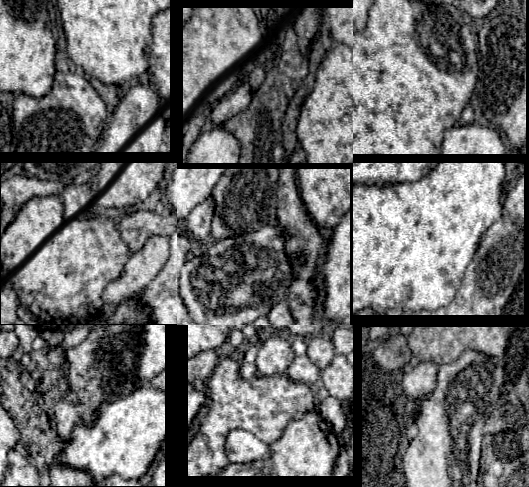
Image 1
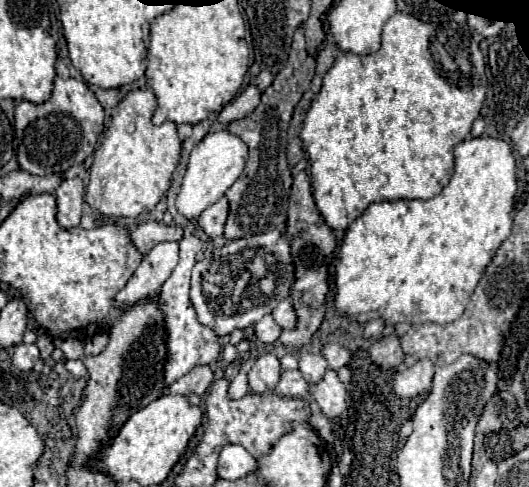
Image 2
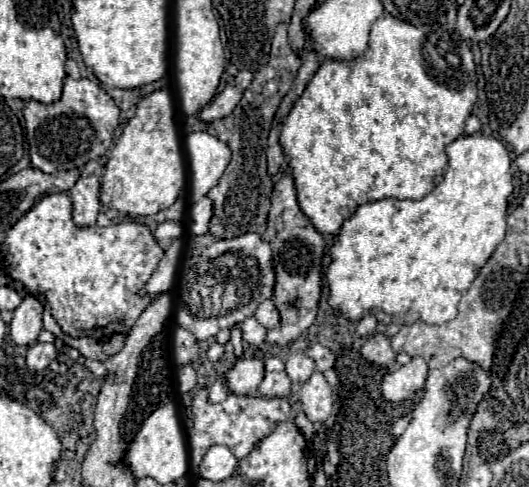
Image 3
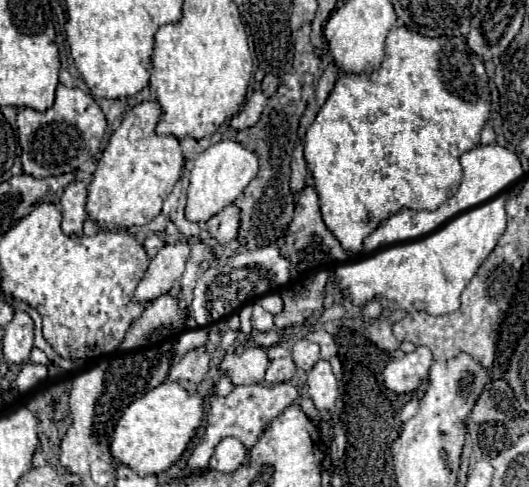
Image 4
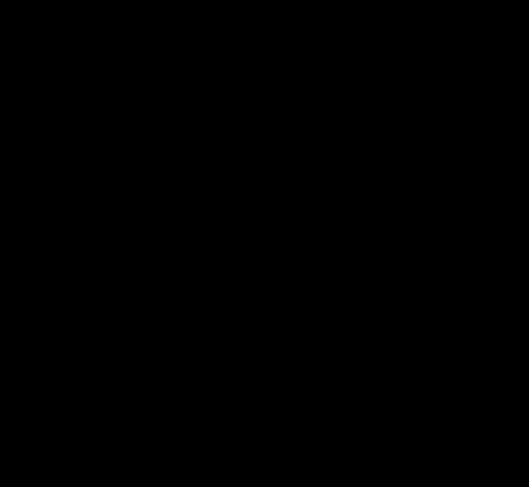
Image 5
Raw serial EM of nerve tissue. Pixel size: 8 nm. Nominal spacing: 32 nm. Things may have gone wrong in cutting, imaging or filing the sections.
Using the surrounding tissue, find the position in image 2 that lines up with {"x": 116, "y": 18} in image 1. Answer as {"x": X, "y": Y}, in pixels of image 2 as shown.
{"x": 115, "y": 21}

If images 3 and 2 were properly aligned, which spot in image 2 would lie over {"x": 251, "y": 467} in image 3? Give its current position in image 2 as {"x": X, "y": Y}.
{"x": 265, "y": 466}

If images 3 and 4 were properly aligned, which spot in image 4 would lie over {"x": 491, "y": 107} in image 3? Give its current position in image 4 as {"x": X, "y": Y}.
{"x": 505, "y": 120}

